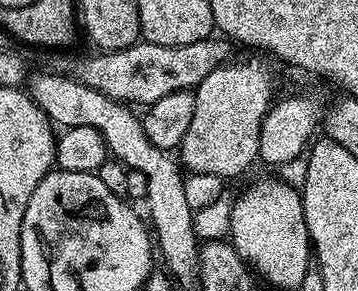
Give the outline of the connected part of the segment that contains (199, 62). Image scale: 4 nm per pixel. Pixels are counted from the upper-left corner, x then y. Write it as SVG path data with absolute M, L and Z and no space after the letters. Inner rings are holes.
M215 39L189 42L185 46L157 46L140 42L116 52L100 51L95 54L99 56L81 61L73 72L83 84L109 98L131 106L149 106L157 102L157 98L165 98L165 94L194 90L201 81L209 78L209 74L213 74L213 70L232 59L232 45L226 39Z

